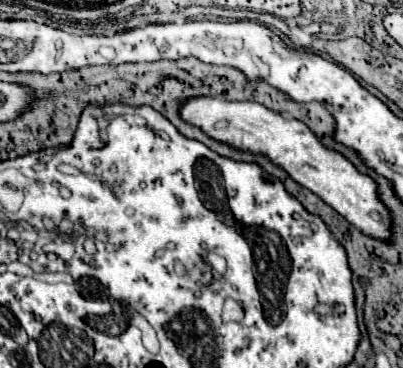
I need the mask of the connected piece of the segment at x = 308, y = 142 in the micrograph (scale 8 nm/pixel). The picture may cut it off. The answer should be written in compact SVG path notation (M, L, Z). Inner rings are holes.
M189 97L179 105L179 117L199 127L203 133L219 143L225 143L239 151L249 151L267 157L273 165L281 167L299 185L319 195L327 205L341 213L349 223L367 235L387 237L387 209L377 199L375 183L359 173L345 157L321 147L319 139L309 127L297 119L283 119L279 113L255 103L255 101L227 101L217 97Z

